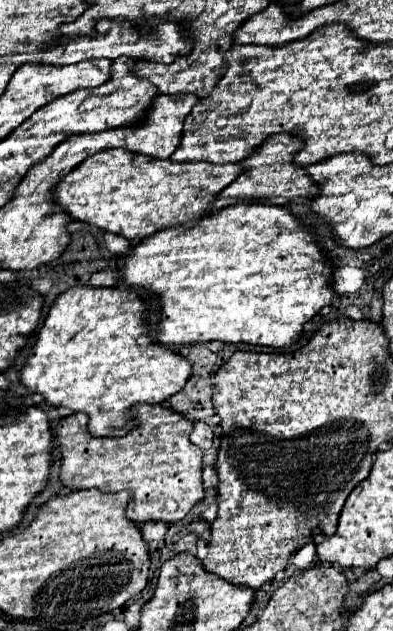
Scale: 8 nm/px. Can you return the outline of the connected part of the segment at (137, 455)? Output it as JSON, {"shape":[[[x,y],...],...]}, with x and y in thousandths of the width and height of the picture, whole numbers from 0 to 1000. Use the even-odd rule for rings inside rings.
{"shape":[[[354,640],[336,645],[338,658],[351,659],[351,677],[326,686],[321,693],[234,693],[224,686],[224,658],[188,655],[148,670],[142,680],[142,702],[158,708],[158,765],[178,775],[229,775],[244,772],[265,781],[300,781],[300,778],[336,778],[341,794],[321,805],[321,819],[341,829],[377,829],[377,826],[417,826],[448,829],[473,819],[473,813],[519,791],[514,772],[514,721],[519,715],[483,702],[489,667],[468,658],[448,655],[417,642]]]}

